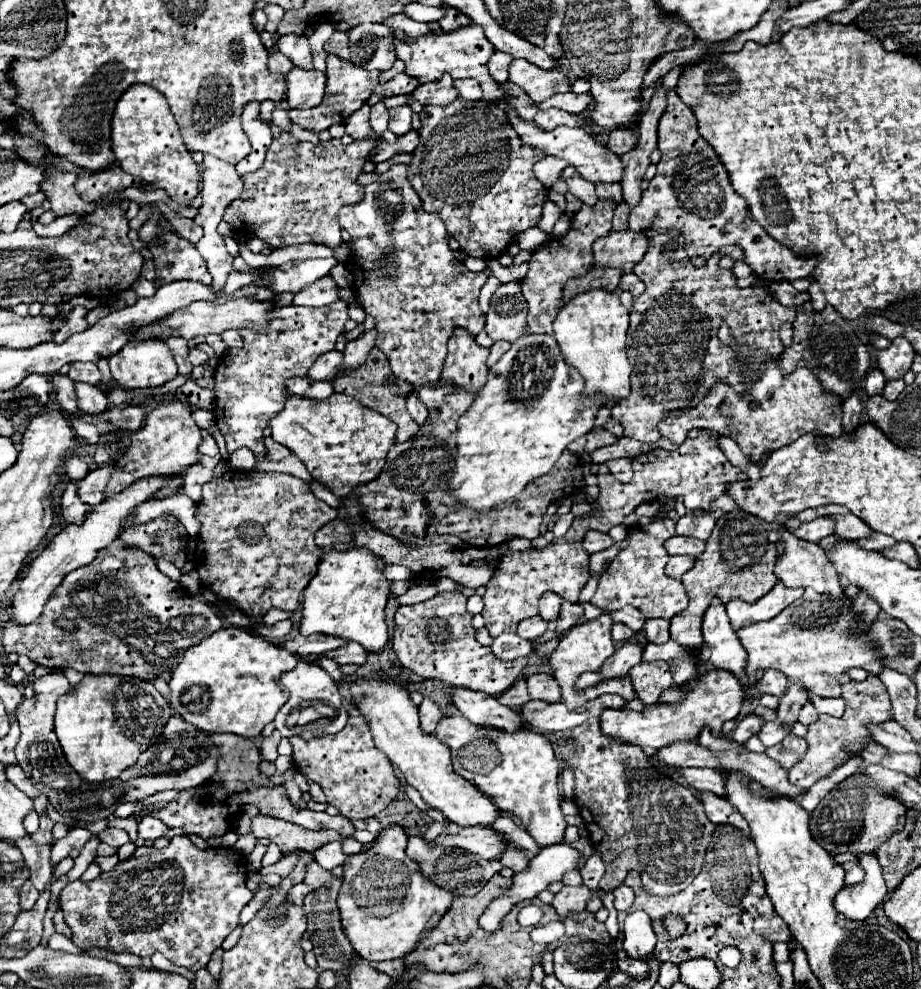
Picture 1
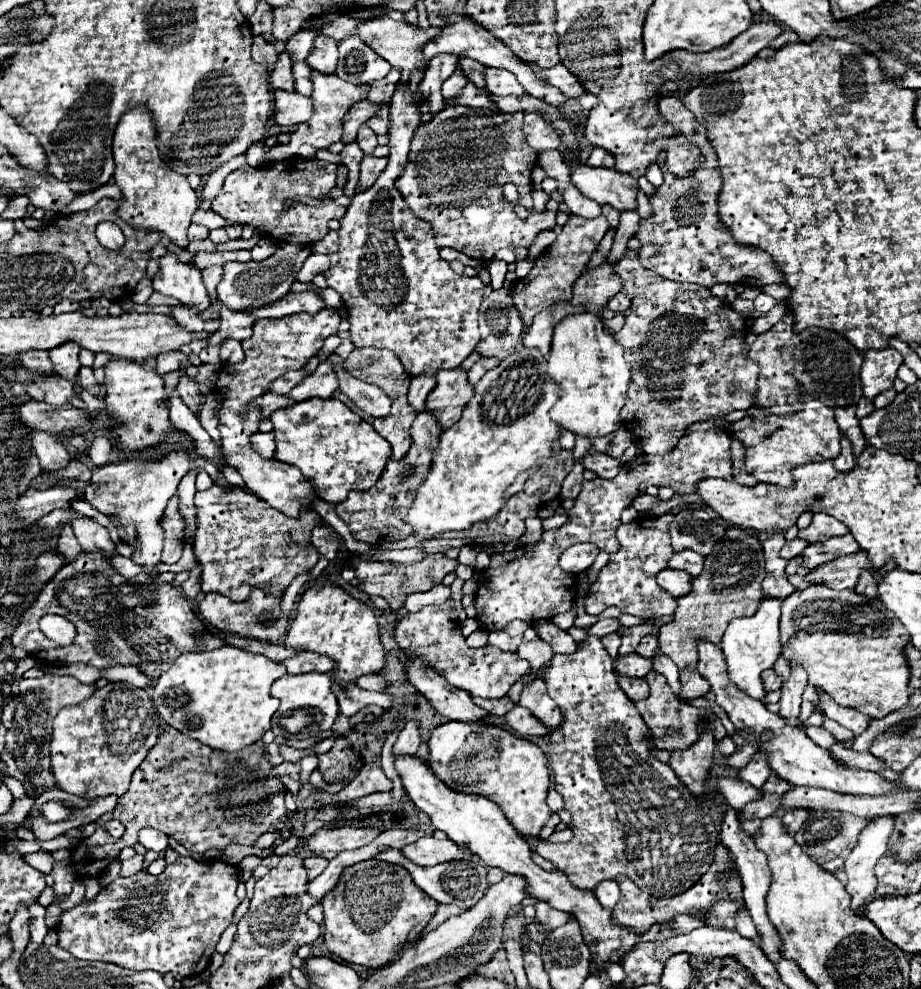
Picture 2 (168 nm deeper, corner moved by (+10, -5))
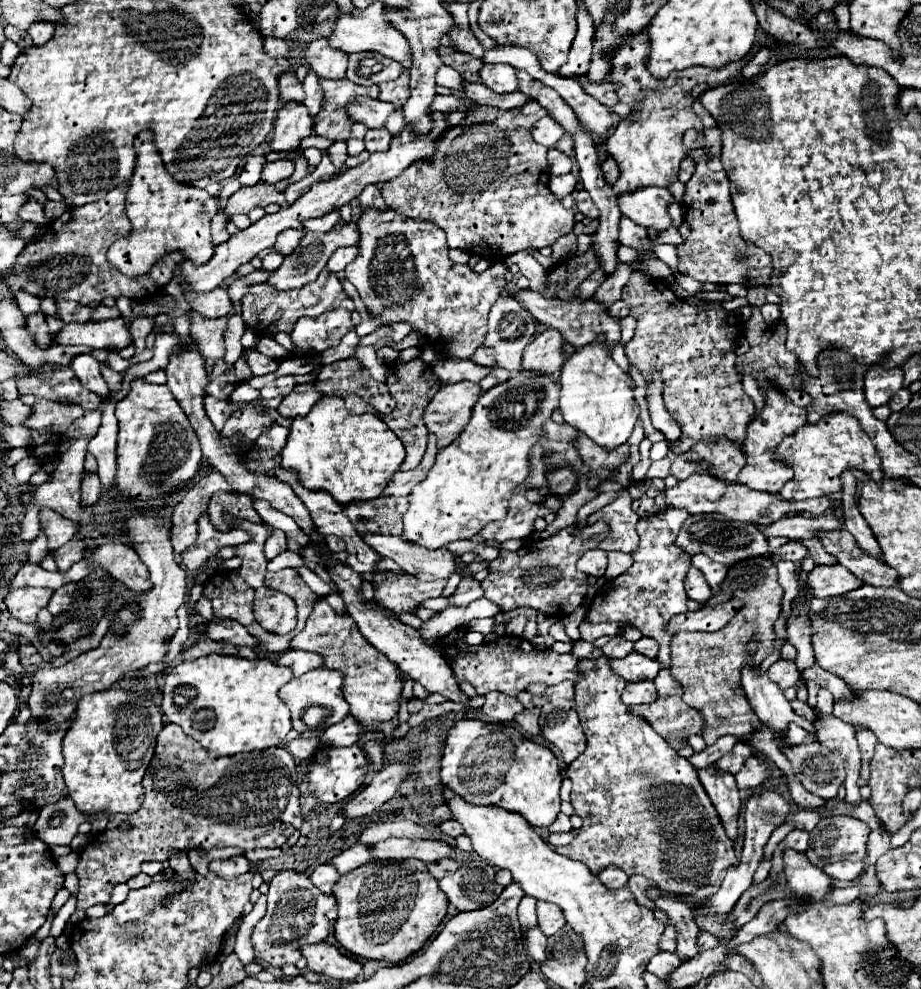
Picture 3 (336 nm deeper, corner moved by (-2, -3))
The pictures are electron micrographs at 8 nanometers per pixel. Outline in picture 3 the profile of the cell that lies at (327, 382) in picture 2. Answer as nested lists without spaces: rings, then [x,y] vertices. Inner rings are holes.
[[[309,387],[309,391],[305,391],[305,393],[291,393],[291,395],[283,397],[277,411],[281,417],[289,417],[289,419],[293,419],[295,415],[307,415],[309,409],[313,407],[313,403],[321,395],[323,393],[319,393],[315,387]]]

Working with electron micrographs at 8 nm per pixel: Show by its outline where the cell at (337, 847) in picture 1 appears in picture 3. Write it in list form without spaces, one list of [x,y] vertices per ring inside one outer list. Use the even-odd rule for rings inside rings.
[[[321,863],[315,867],[315,871],[311,873],[311,881],[319,887],[319,891],[323,893],[331,893],[335,881],[339,879],[337,869],[331,863]]]

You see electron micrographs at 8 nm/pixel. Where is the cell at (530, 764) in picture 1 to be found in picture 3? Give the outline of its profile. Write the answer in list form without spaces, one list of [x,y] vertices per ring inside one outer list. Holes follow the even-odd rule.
[[[477,719],[457,721],[445,739],[441,783],[473,805],[499,805],[521,813],[537,829],[549,827],[559,815],[559,761],[551,749],[527,739],[517,727]]]

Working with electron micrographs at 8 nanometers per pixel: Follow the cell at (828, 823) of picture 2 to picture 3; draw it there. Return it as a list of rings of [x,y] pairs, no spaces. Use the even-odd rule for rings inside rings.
[[[829,815],[821,819],[811,831],[809,847],[805,855],[817,867],[825,867],[835,861],[863,861],[865,843],[871,829],[867,823],[849,815]]]

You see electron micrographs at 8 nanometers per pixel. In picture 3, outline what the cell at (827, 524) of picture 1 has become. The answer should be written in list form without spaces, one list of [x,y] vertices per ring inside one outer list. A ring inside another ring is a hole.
[[[789,541],[785,545],[781,545],[779,549],[771,551],[771,559],[777,563],[779,559],[785,559],[785,561],[793,561],[793,563],[801,563],[803,559],[807,557],[807,547],[799,541]]]

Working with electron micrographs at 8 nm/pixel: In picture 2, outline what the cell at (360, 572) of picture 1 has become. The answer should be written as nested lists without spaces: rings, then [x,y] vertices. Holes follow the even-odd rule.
[[[323,579],[301,595],[285,645],[295,651],[315,651],[331,657],[335,661],[333,677],[341,687],[355,683],[361,675],[381,673],[385,665],[385,651],[379,641],[379,629],[371,607]]]

